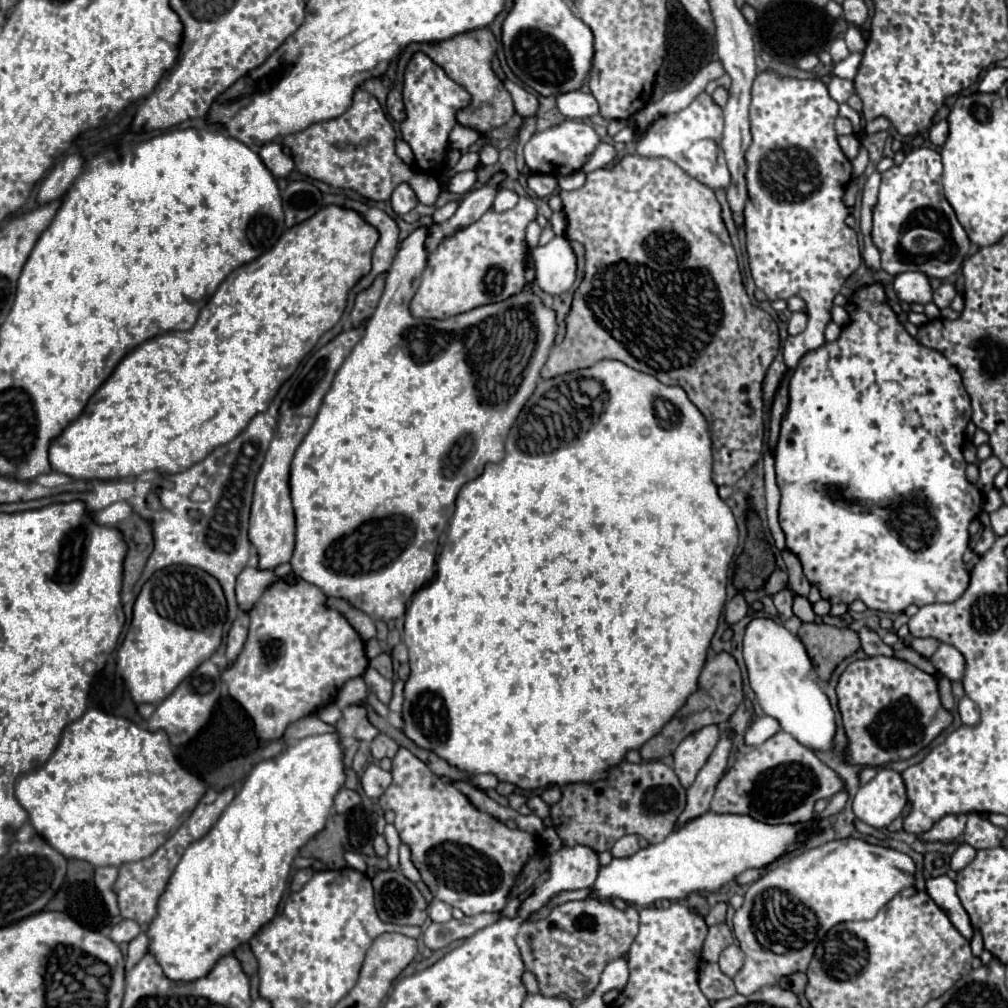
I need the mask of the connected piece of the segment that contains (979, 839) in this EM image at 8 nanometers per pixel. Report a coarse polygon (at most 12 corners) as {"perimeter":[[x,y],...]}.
{"perimeter":[[968,815],[962,837],[974,849],[1002,843],[1006,829]]}

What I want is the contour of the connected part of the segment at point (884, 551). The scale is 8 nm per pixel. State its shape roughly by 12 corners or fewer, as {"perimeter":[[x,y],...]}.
{"perimeter":[[884,285],[788,385],[780,527],[822,599],[952,603],[960,371]]}

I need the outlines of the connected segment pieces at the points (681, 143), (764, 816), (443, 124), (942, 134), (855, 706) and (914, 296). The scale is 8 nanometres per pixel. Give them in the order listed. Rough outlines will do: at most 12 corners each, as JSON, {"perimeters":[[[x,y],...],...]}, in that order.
{"perimeters":[[[704,91],[656,119],[636,153],[666,157],[702,185],[732,177],[722,109]],[[792,735],[740,757],[710,811],[764,823],[814,817],[838,775]],[[420,51],[400,123],[416,165],[438,173],[470,95]],[[946,121],[932,125],[930,141],[940,147],[948,135]],[[898,657],[836,685],[850,765],[906,761],[950,723],[940,673]],[[922,273],[896,275],[894,289],[906,303],[930,303],[932,287]]]}

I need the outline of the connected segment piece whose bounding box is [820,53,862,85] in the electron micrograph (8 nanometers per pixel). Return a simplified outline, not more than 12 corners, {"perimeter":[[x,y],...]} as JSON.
{"perimeter":[[860,53],[848,59],[822,75],[820,81],[828,85],[832,77],[854,79],[860,67]]}

